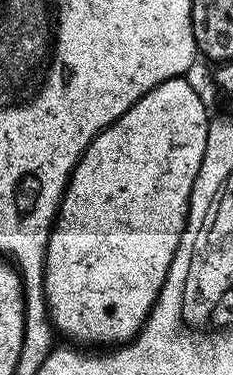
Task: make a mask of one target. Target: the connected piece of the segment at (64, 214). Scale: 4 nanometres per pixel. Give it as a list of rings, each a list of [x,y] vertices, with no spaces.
[[[173,77],[148,91],[120,119],[113,121],[84,151],[84,155],[76,163],[66,184],[62,202],[58,208],[58,218],[54,220],[54,228],[50,230],[48,251],[46,252],[46,270],[44,271],[44,291],[46,292],[46,310],[50,312],[50,322],[55,330],[67,337],[67,342],[77,343],[82,347],[114,347],[133,341],[137,337],[142,324],[150,313],[155,312],[159,304],[158,296],[166,282],[168,271],[172,267],[172,259],[176,255],[176,247],[180,247],[182,232],[186,226],[186,216],[190,210],[192,187],[198,178],[200,163],[204,159],[204,151],[208,143],[208,131],[212,120],[211,114],[206,114],[206,105],[202,97],[189,85],[186,77]]]

